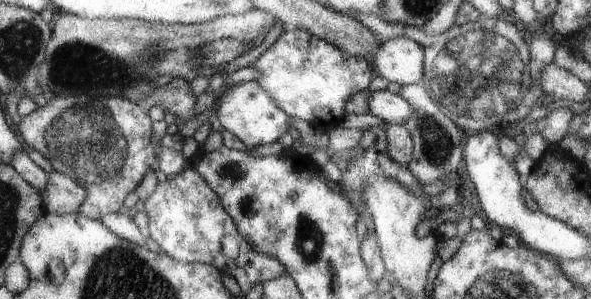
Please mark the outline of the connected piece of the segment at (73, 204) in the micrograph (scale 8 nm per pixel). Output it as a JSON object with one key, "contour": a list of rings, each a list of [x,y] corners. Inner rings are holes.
{"contour":[[[54,170],[49,173],[49,182],[42,191],[42,195],[46,211],[64,215],[78,212],[88,193],[85,186],[74,181],[69,175]]]}

